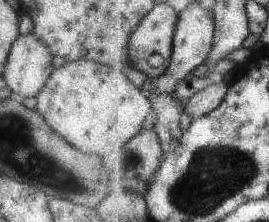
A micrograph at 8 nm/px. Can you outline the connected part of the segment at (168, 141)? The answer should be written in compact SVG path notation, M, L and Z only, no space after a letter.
M160 95L151 99L153 108L157 112L156 119L152 127L158 132L162 150L165 153L174 151L178 146L178 141L183 134L181 130L181 114L183 107L173 98L173 95Z

